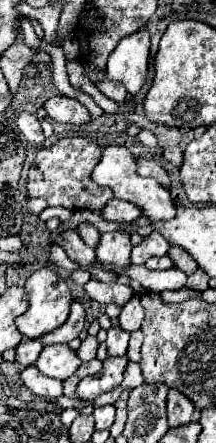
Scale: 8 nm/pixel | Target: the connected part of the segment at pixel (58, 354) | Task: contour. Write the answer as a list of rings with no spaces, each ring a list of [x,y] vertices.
[[[47,345],[43,347],[35,365],[47,377],[65,381],[77,371],[77,367],[81,365],[81,359],[75,355],[75,351],[69,349],[69,345]]]

